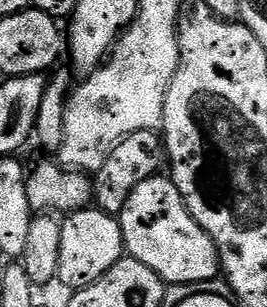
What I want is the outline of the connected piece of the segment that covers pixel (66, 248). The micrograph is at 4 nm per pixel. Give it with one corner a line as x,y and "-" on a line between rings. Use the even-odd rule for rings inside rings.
87,206
78,212
69,213
62,220
60,230
60,260
58,266
59,285
77,290
96,282
116,262
123,259
124,238
122,237
122,225
118,216
109,216
97,206

